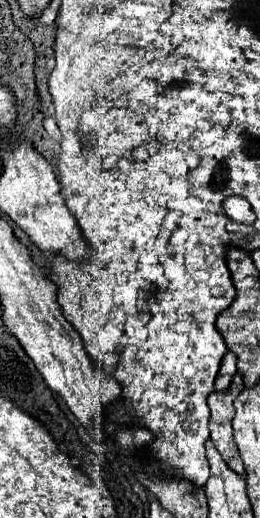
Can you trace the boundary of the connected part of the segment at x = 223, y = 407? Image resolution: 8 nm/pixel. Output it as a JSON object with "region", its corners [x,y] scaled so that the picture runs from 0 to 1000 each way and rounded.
{"region":[[[908,720],[869,755],[815,755],[800,766],[800,786],[815,797],[808,801],[808,844],[838,875],[869,890],[869,898],[908,913],[931,913],[938,902],[931,902],[931,886],[900,855],[900,836],[892,836],[892,805],[900,805],[892,774],[900,766],[915,766],[931,751],[938,751],[931,724]]]}

